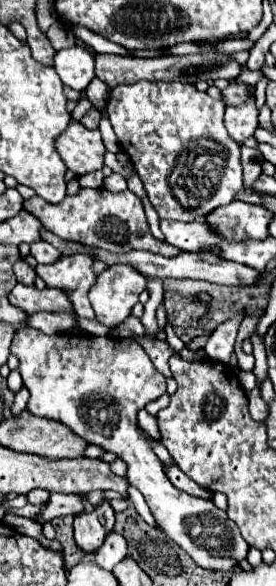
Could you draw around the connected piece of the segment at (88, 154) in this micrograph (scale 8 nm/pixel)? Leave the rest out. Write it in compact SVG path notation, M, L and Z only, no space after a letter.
M71 120L67 130L55 138L55 148L65 166L79 176L103 166L105 146L101 132L91 132L77 120Z

